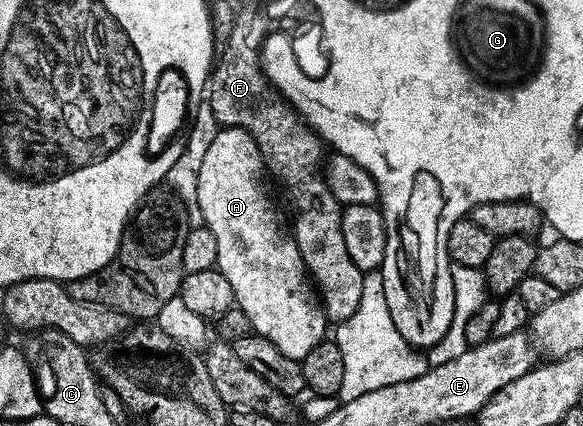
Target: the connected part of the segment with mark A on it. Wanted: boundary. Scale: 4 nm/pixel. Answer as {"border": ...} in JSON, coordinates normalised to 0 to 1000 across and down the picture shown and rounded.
{"border":[[[379,298],[367,331],[355,345],[340,401],[336,481],[350,531],[369,547],[369,566],[376,573],[370,634],[379,636],[389,660],[396,660],[405,718],[424,735],[439,784],[463,796],[480,824],[492,829],[492,838],[515,847],[559,793],[557,723],[551,718],[549,700],[523,631],[513,575],[504,566],[497,535],[482,526],[482,505],[455,441],[453,420],[458,420],[455,383],[448,376],[431,312],[408,298]]]}

